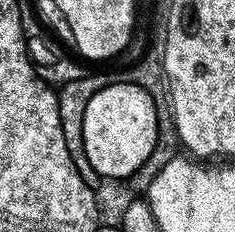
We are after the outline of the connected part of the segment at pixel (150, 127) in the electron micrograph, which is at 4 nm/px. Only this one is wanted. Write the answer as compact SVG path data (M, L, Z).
M110 82L91 102L87 102L87 110L83 110L83 150L87 154L87 162L95 166L99 175L109 182L125 182L136 177L156 142L157 104L149 91L140 84L117 84Z

